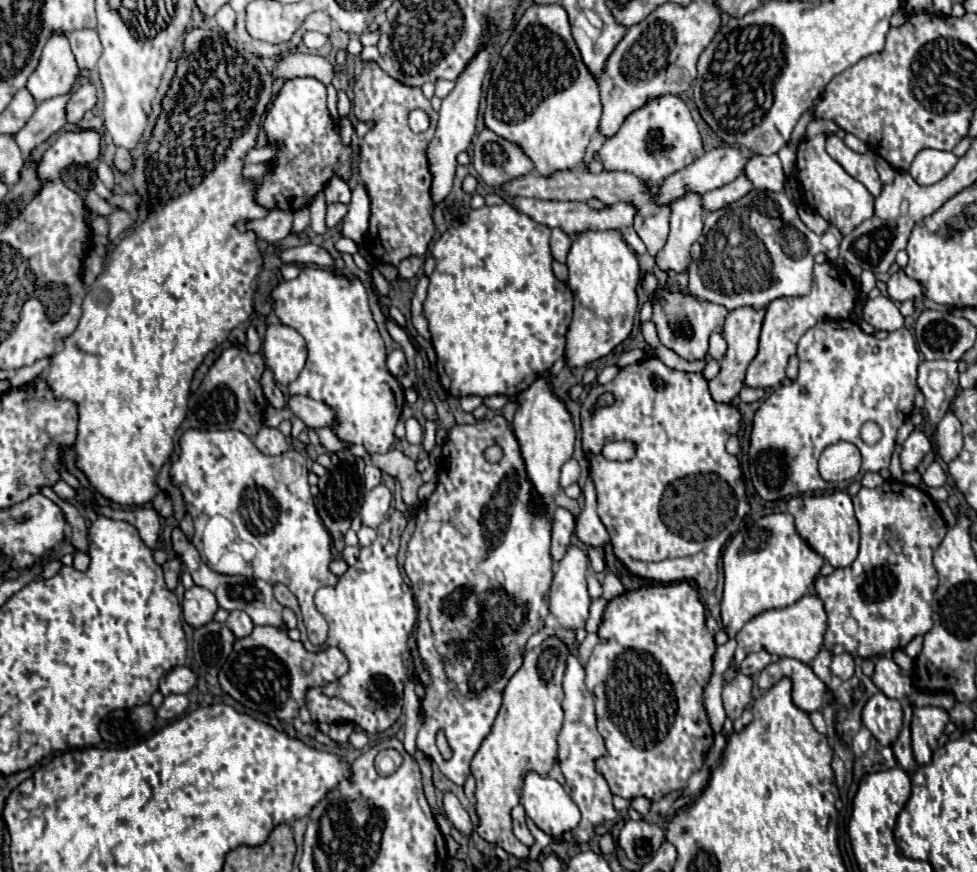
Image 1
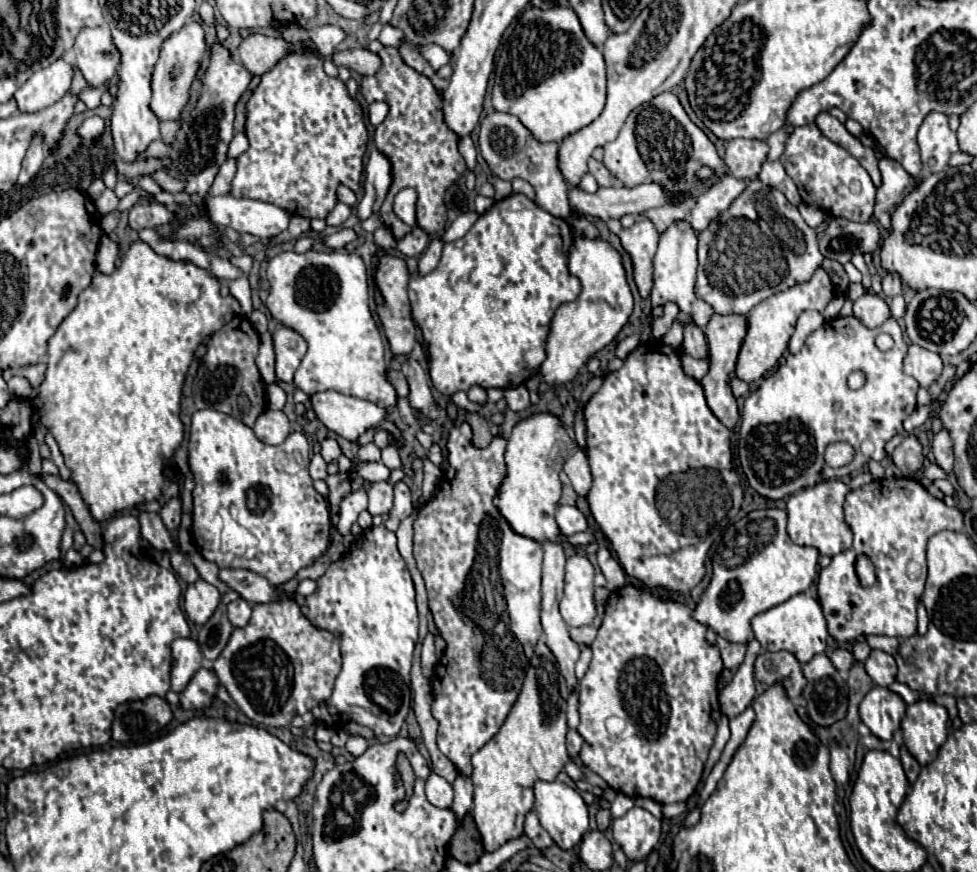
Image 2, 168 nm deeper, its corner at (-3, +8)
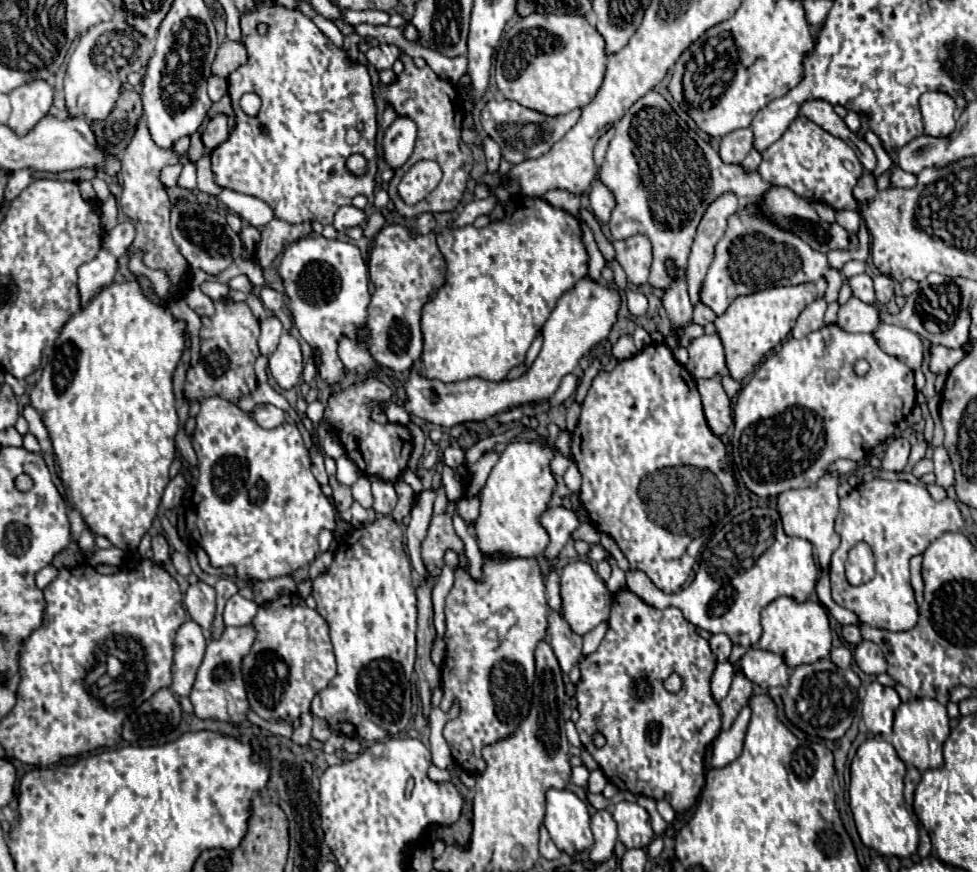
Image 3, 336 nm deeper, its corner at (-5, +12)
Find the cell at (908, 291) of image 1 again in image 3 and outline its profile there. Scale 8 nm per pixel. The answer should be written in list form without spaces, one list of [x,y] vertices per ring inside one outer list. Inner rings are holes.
[[[877,275],[875,279],[875,299],[877,303],[885,305],[893,299],[893,279],[887,275]]]

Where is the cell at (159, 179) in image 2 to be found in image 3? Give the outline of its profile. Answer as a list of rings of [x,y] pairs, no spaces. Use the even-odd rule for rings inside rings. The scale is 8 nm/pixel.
[[[203,155],[197,161],[197,187],[199,191],[207,193],[207,195],[217,195],[223,189],[213,181],[213,171],[211,171],[211,159],[209,155]]]

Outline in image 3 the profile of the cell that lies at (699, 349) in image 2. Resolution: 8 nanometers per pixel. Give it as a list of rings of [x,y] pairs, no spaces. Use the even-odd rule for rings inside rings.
[[[693,339],[689,345],[689,363],[685,365],[695,379],[711,379],[725,371],[725,353],[721,339]]]

